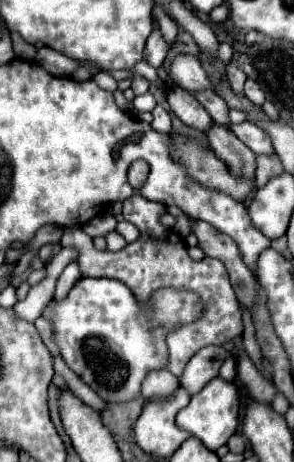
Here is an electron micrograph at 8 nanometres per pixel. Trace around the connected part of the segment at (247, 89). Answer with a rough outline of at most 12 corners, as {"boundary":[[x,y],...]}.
{"boundary":[[254,79],[244,85],[244,95],[256,105],[264,105],[266,97]]}

